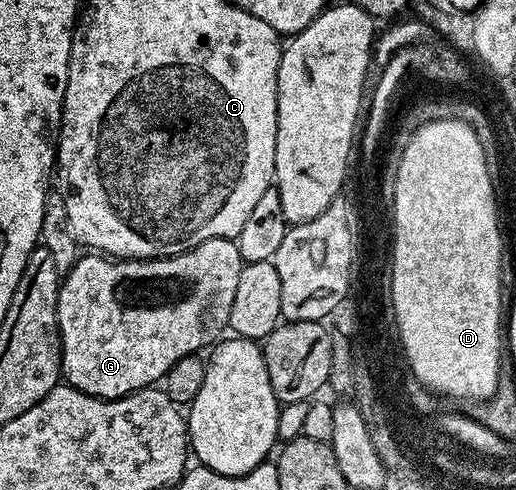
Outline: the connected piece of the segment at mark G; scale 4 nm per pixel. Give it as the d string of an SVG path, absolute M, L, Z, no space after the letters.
M229 238L204 240L204 244L171 258L115 260L98 252L86 252L83 255L83 258L67 274L65 271L58 287L58 331L62 341L62 378L80 392L91 394L94 398L123 398L137 390L153 387L161 383L162 377L166 375L168 368L172 368L172 364L176 364L176 360L184 360L184 356L189 354L198 354L205 346L213 347L223 337L222 329L225 331L230 325L232 299L236 296L236 283L240 281L240 272L244 265L237 241Z

